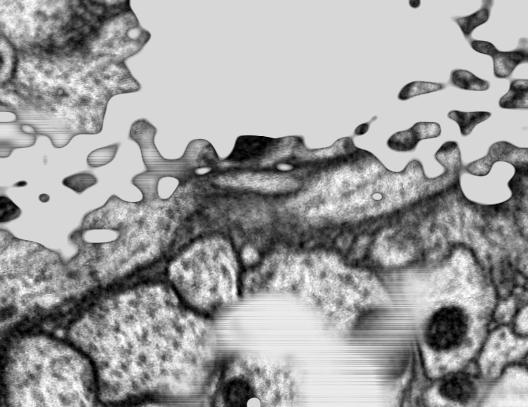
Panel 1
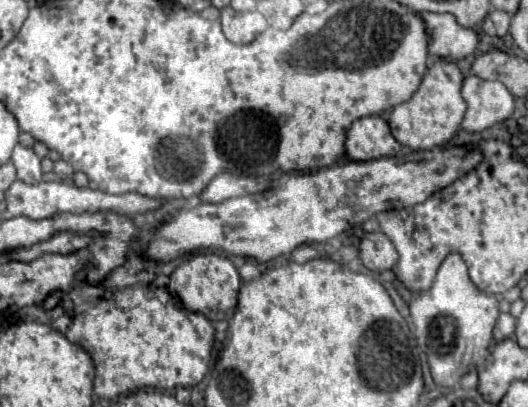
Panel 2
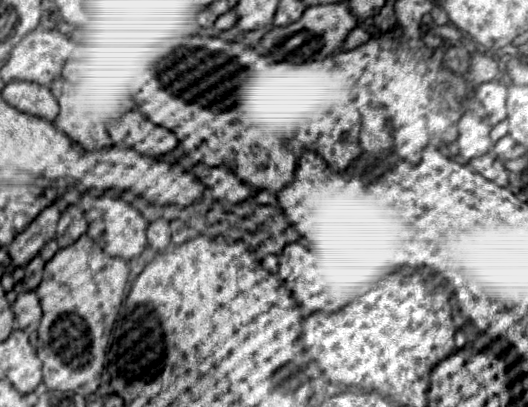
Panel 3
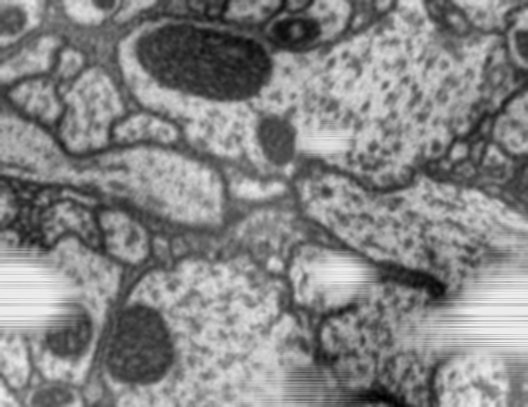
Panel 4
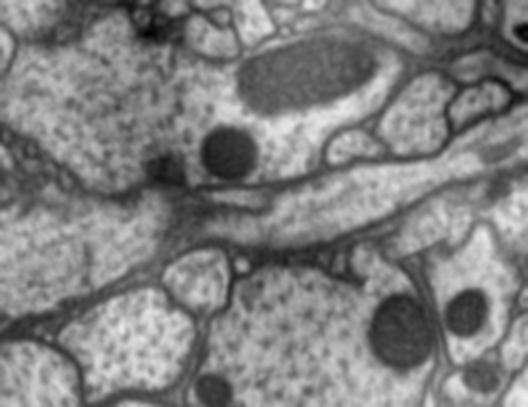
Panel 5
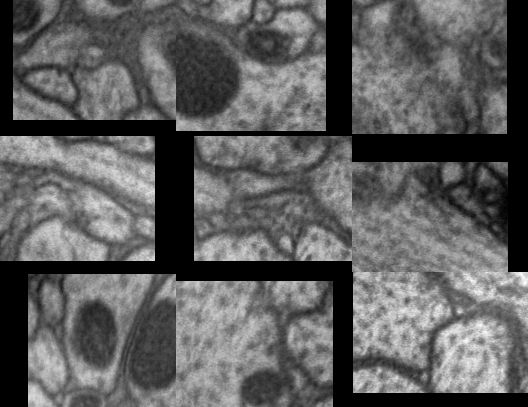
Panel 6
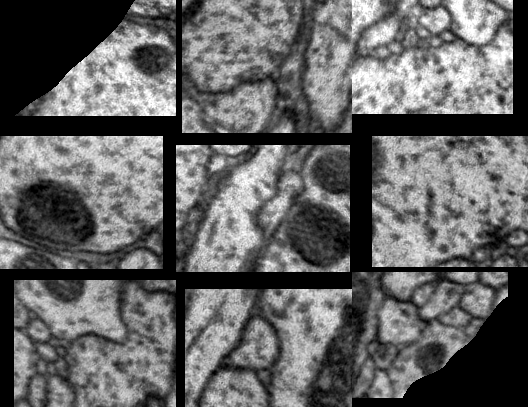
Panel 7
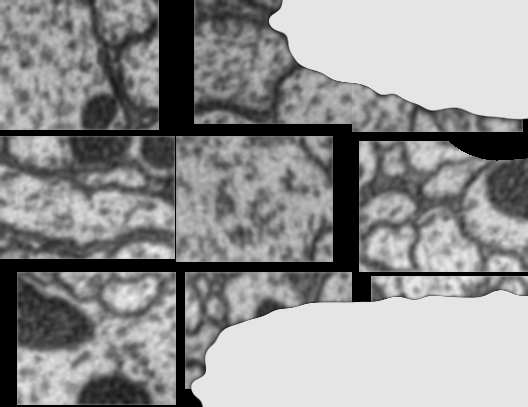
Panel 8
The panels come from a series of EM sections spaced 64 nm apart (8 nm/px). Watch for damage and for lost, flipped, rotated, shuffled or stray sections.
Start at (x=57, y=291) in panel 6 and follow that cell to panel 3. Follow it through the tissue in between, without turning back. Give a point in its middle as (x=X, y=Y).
(x=27, y=310)

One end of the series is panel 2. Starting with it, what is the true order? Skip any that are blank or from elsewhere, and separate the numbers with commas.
2, 8, 7, 5, 1, 4, 6, 3

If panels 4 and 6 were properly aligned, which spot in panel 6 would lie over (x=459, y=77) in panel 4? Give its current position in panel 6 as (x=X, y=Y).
(x=436, y=79)

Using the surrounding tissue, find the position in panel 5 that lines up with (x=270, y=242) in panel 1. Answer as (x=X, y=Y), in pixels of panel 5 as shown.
(x=260, y=254)

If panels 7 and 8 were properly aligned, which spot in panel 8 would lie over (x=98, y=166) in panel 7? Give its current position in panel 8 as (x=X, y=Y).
(x=13, y=66)

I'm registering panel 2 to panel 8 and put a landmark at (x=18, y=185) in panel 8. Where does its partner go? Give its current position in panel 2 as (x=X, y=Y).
(x=329, y=186)

